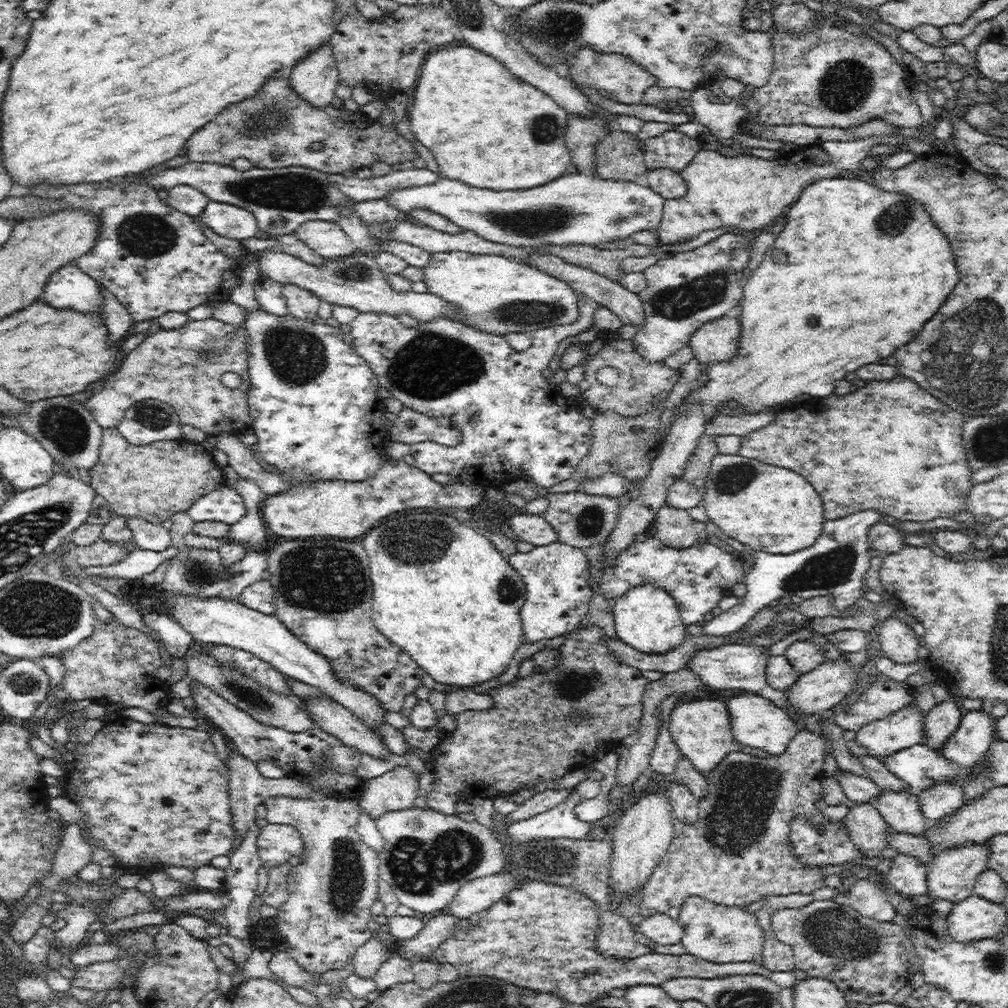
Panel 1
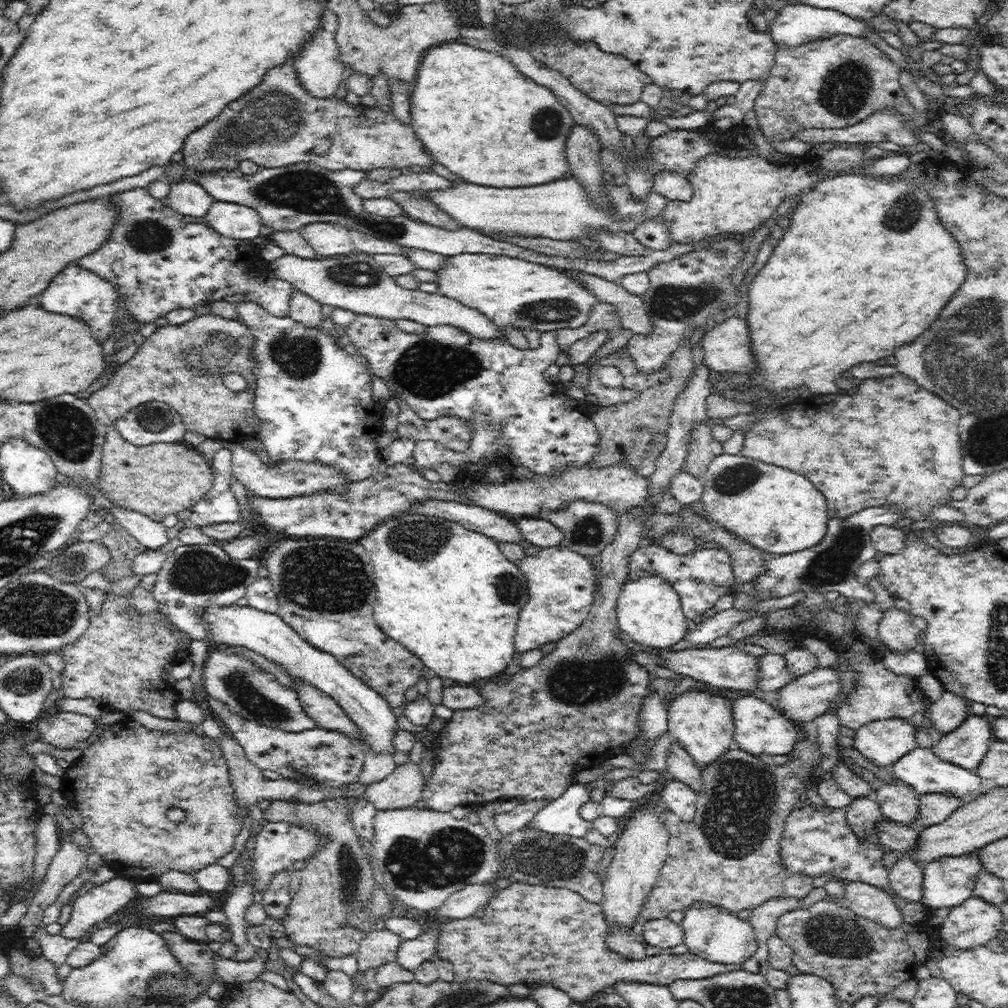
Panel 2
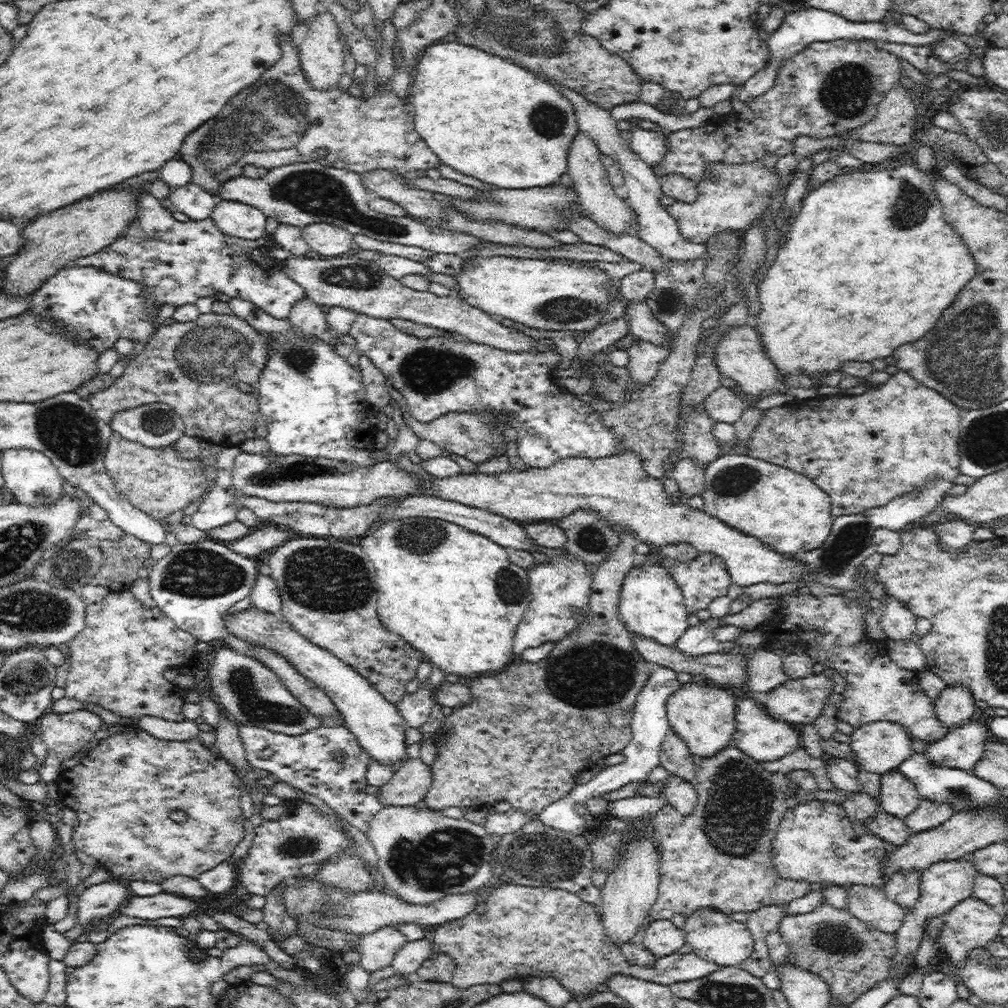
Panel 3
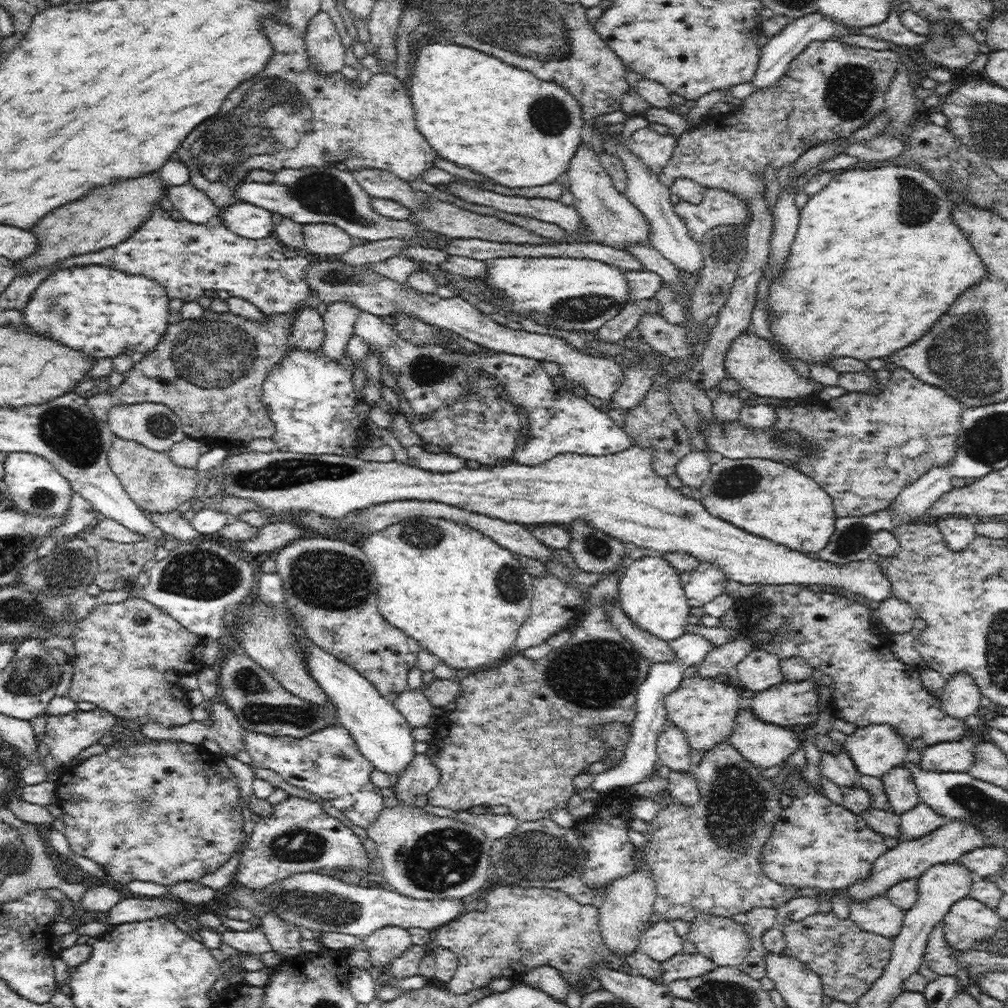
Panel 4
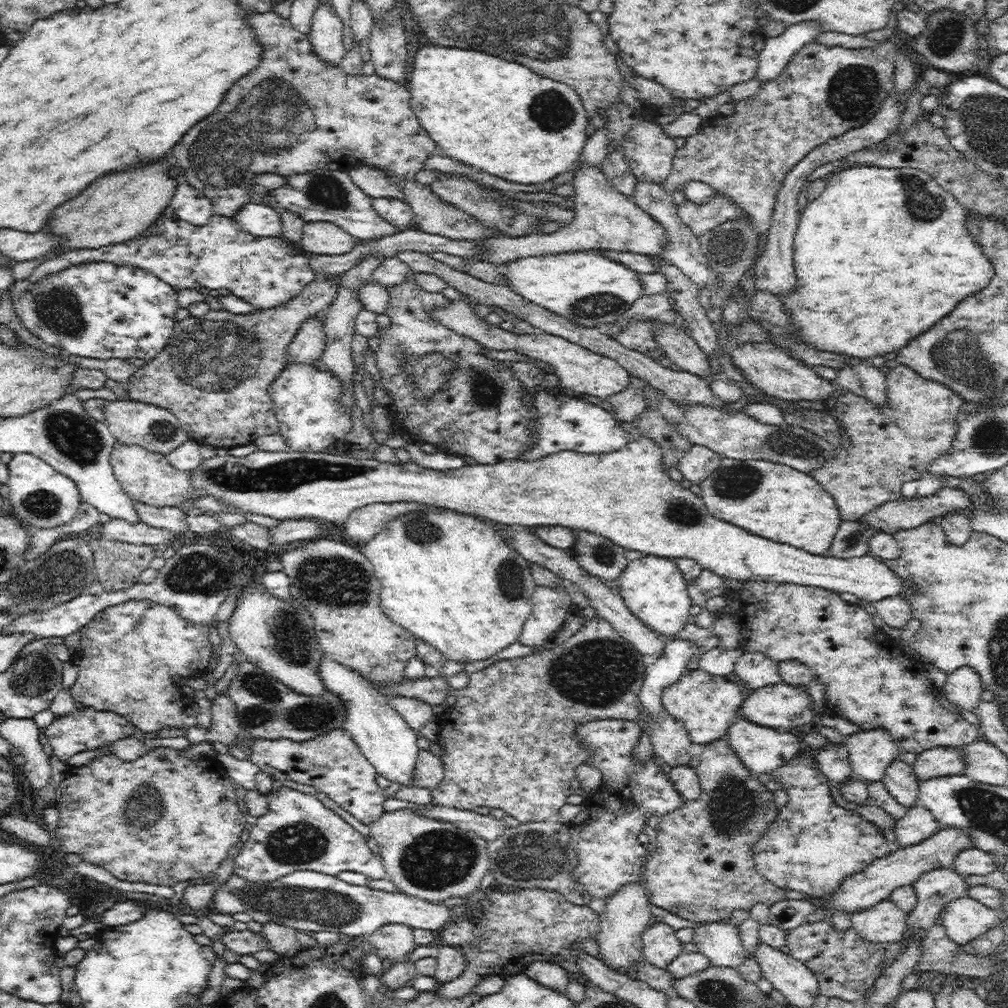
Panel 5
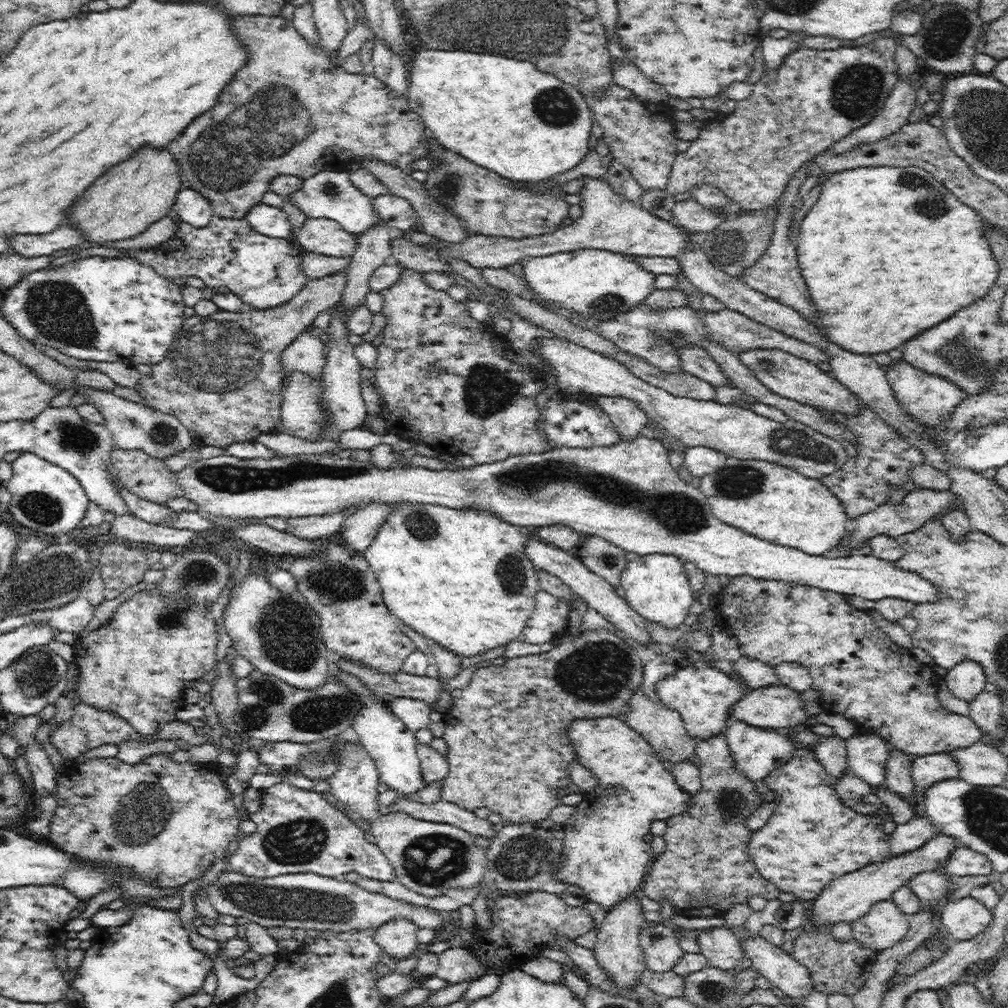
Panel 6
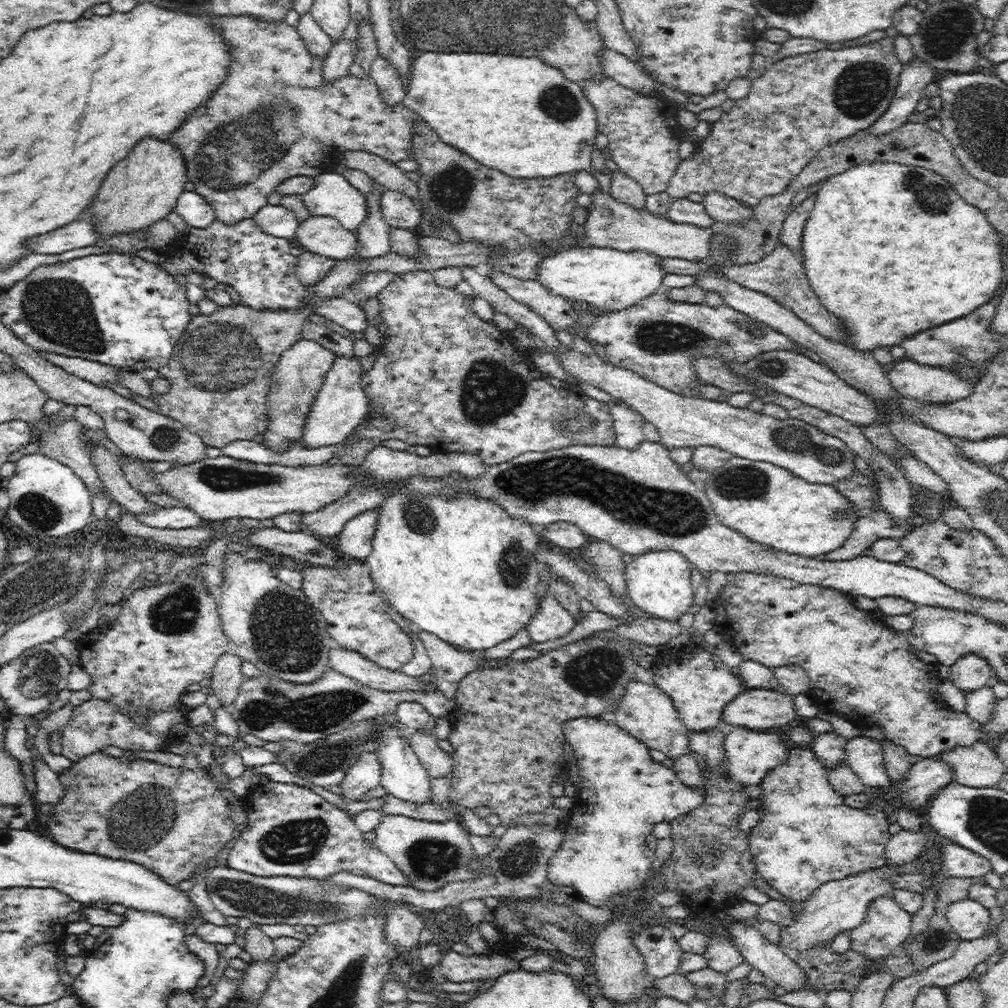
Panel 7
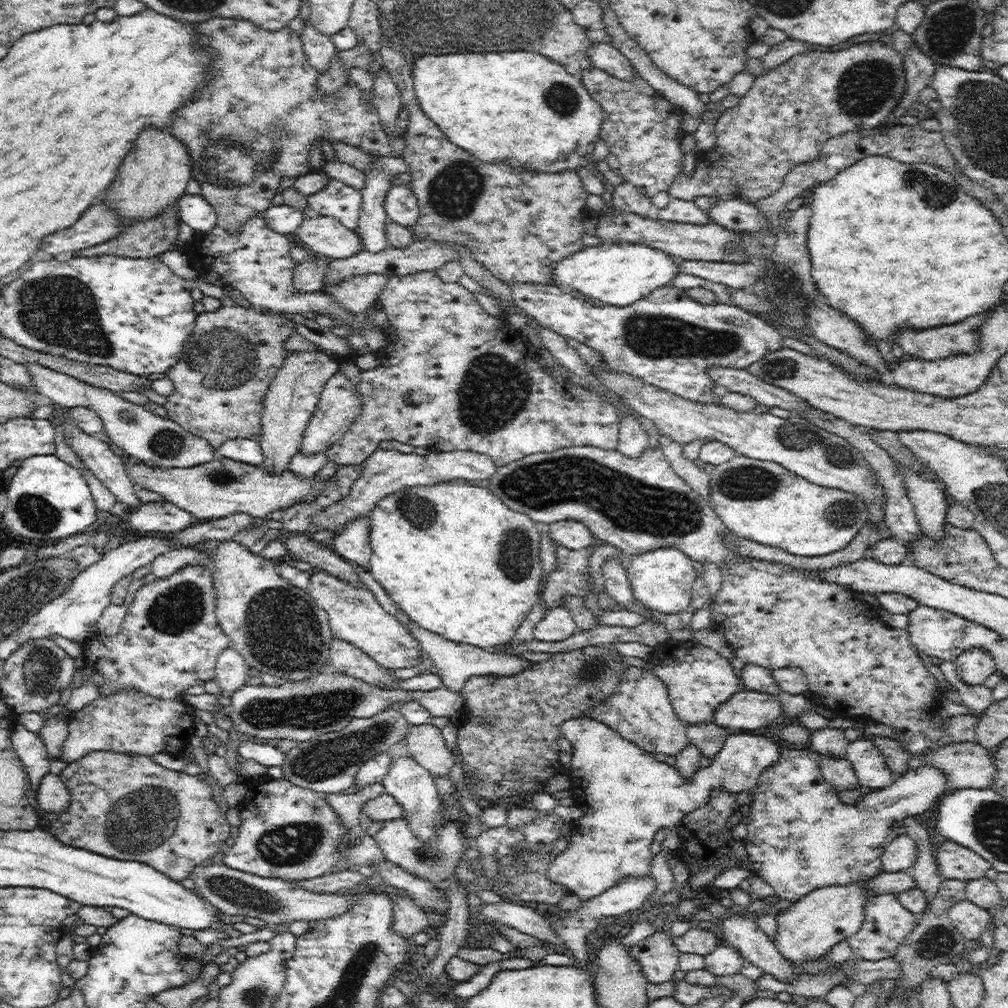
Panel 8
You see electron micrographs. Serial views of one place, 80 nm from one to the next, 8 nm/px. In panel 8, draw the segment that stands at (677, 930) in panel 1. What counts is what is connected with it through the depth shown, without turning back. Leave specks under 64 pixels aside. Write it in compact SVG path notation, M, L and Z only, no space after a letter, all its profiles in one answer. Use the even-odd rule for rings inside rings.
M661 929L632 947L630 953L640 963L650 985L671 981L679 968L681 953L674 945L674 937Z

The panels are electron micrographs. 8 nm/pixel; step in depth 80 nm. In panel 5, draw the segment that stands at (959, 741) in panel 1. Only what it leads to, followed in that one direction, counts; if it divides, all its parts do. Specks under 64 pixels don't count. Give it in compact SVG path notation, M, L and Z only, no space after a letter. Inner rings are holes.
M942 746L921 752L913 764L913 769L919 782L934 778L934 776L963 774L966 763L961 748L962 746L959 748Z

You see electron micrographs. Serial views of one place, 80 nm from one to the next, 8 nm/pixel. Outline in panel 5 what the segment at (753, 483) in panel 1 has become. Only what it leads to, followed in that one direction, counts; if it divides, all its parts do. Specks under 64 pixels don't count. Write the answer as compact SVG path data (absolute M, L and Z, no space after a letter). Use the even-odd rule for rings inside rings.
M724 458L721 466L710 474L700 486L700 496L708 511L716 519L735 524L752 534L776 543L788 544L814 555L822 555L831 548L842 519L834 497L830 496L808 473L799 472L784 464L766 460L733 460Z

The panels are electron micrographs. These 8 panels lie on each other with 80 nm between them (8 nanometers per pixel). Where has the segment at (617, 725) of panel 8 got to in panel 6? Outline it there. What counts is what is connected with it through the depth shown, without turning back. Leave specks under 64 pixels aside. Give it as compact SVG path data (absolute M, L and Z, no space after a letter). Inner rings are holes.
M642 688L632 691L628 706L624 720L630 728L639 732L641 737L652 745L662 760L670 760L672 764L676 764L694 756L695 739L688 734L680 713L662 703L659 698L648 697Z

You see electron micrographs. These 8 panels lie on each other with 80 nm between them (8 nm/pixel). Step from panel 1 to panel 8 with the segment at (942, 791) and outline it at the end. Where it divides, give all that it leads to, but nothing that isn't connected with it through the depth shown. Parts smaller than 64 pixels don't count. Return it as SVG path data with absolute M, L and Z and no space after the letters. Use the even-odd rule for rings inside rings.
M893 834L892 842L884 849L881 861L886 872L910 870L916 860L918 851L914 839L906 834Z

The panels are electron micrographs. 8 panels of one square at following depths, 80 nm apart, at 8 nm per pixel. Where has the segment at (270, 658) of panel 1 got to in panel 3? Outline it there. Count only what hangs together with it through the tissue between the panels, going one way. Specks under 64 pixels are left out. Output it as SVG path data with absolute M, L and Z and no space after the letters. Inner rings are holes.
M249 608L235 615L224 614L222 619L228 633L249 640L253 646L262 645L270 651L276 651L286 657L299 674L318 685L336 705L345 727L356 735L360 746L371 758L386 766L392 766L394 762L400 764L398 760L406 758L404 738L407 724L404 717L398 712L396 705L387 701L355 668L342 662L334 653L312 644L288 620L280 619L272 613L255 612Z

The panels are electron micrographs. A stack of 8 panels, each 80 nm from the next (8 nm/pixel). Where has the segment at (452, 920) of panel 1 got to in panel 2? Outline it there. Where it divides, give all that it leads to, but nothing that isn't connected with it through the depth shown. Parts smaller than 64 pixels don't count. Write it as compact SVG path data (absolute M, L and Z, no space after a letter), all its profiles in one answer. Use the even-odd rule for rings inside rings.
M441 924L420 933L419 938L403 940L397 951L397 962L402 968L414 972L420 964L435 960Z

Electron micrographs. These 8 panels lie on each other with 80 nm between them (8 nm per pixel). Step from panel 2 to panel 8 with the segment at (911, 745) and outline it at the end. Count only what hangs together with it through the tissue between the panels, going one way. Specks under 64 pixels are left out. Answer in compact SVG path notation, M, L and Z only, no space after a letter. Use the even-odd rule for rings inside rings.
M870 738L849 742L844 758L852 764L862 786L881 789L890 786L896 779L885 756Z

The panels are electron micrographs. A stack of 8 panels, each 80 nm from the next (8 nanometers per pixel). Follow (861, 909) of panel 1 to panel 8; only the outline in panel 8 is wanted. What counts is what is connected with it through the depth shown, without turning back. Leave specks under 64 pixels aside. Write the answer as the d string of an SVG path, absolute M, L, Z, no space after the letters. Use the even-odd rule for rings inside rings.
M893 893L870 896L866 899L866 914L862 927L858 933L850 936L847 942L853 955L863 960L878 961L894 957L897 947L914 930L917 922L915 914L907 910Z

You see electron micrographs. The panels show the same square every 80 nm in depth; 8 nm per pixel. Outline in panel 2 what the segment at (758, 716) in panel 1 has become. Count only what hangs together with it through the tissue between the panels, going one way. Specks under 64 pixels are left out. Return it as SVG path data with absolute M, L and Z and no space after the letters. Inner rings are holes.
M753 695L740 697L732 703L732 718L734 743L742 750L756 756L760 754L788 755L802 734L799 723Z

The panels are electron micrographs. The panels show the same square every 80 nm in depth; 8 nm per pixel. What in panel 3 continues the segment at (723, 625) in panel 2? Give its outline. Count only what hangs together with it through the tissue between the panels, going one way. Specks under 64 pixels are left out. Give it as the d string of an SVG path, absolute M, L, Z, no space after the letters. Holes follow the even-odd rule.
M710 617L700 626L689 626L674 646L678 647L688 656L715 652L716 640L713 632L722 626L716 619L715 617Z

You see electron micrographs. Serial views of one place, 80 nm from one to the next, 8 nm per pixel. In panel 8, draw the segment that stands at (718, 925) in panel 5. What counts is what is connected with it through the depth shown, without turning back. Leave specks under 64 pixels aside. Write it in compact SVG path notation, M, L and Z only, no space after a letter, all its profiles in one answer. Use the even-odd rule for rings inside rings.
M723 941L714 952L705 956L705 969L719 978L736 978L744 963L745 959L741 954Z

